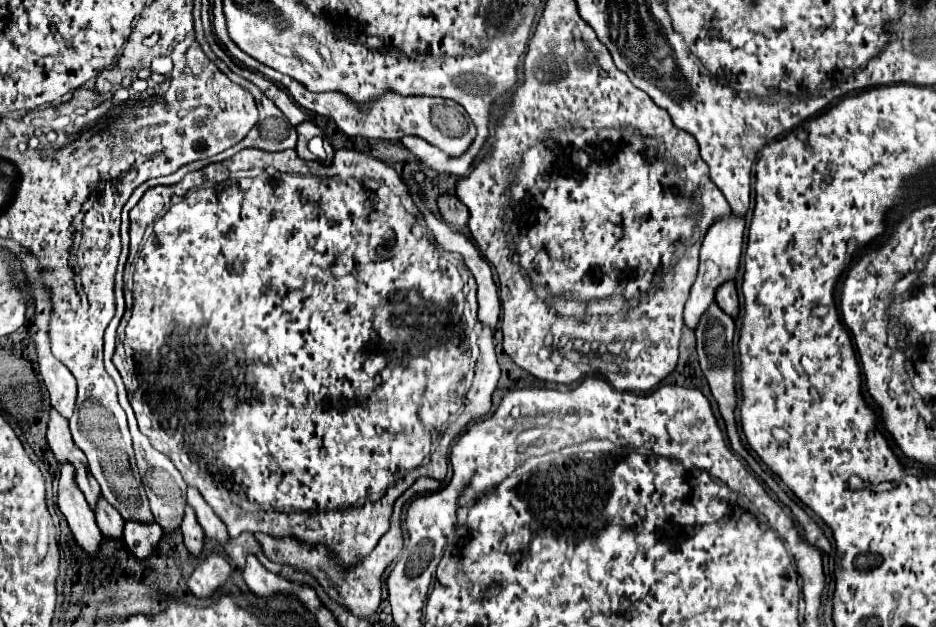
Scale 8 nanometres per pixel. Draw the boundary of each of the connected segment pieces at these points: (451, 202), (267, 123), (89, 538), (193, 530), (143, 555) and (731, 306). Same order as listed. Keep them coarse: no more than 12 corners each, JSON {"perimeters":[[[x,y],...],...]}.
{"perimeters":[[[452,194],[438,196],[438,210],[452,226],[468,220],[466,206]],[[266,98],[256,136],[228,148],[228,158],[242,148],[268,152],[296,148],[296,128]],[[70,464],[60,470],[58,508],[76,544],[100,552],[102,532]],[[186,506],[182,520],[184,544],[192,556],[204,550],[204,530]],[[126,522],[124,542],[138,560],[154,556],[162,528]],[[734,282],[718,288],[716,304],[728,316],[738,316],[740,304]]]}

